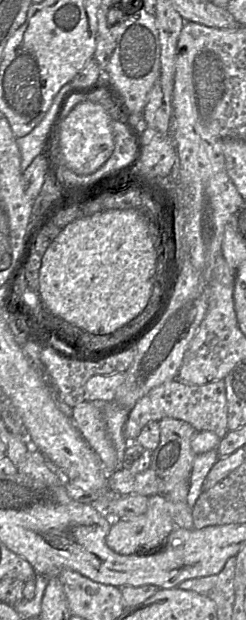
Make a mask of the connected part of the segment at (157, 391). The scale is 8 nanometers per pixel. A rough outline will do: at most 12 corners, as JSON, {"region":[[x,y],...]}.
{"region":[[174,379],[140,398],[123,427],[134,441],[148,422],[183,420],[220,439],[228,432],[224,381]]}

